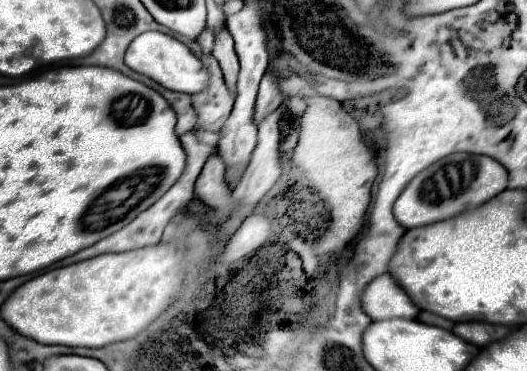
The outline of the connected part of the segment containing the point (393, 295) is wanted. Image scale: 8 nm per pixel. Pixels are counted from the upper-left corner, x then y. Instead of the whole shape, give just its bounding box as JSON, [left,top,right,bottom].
[360,274,418,320]

